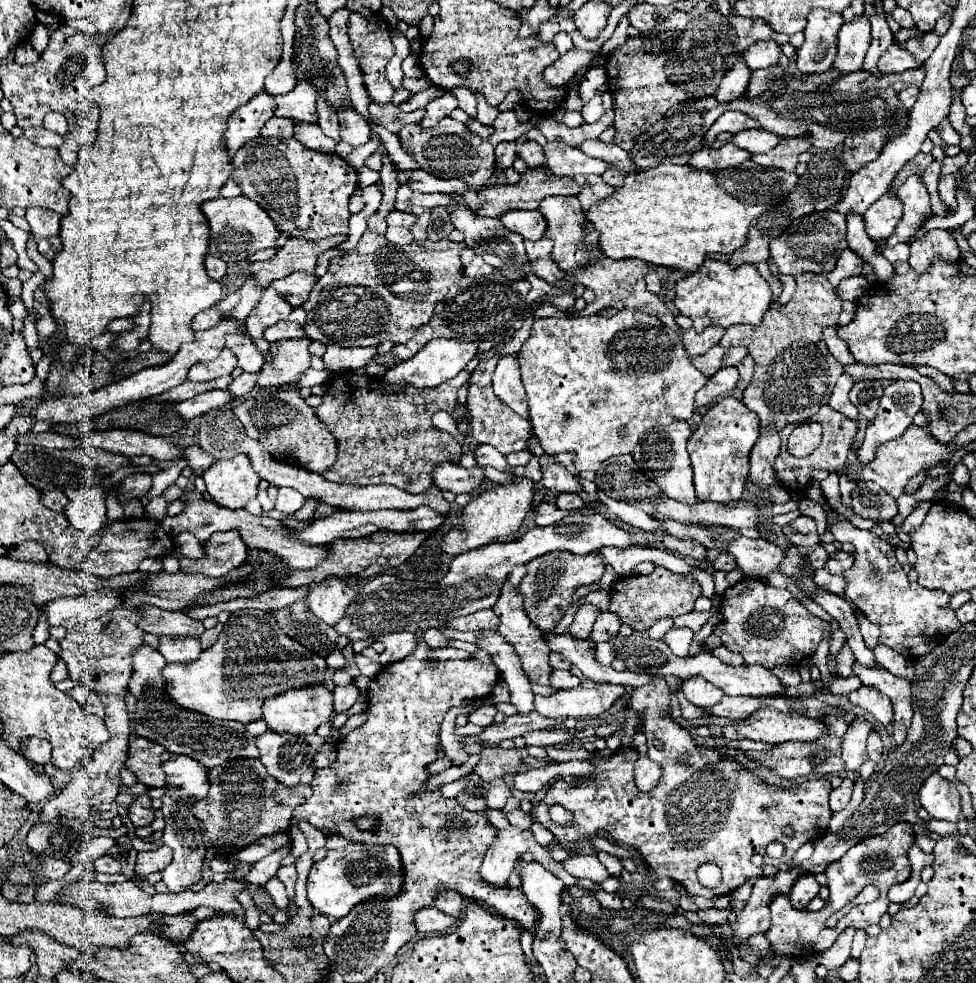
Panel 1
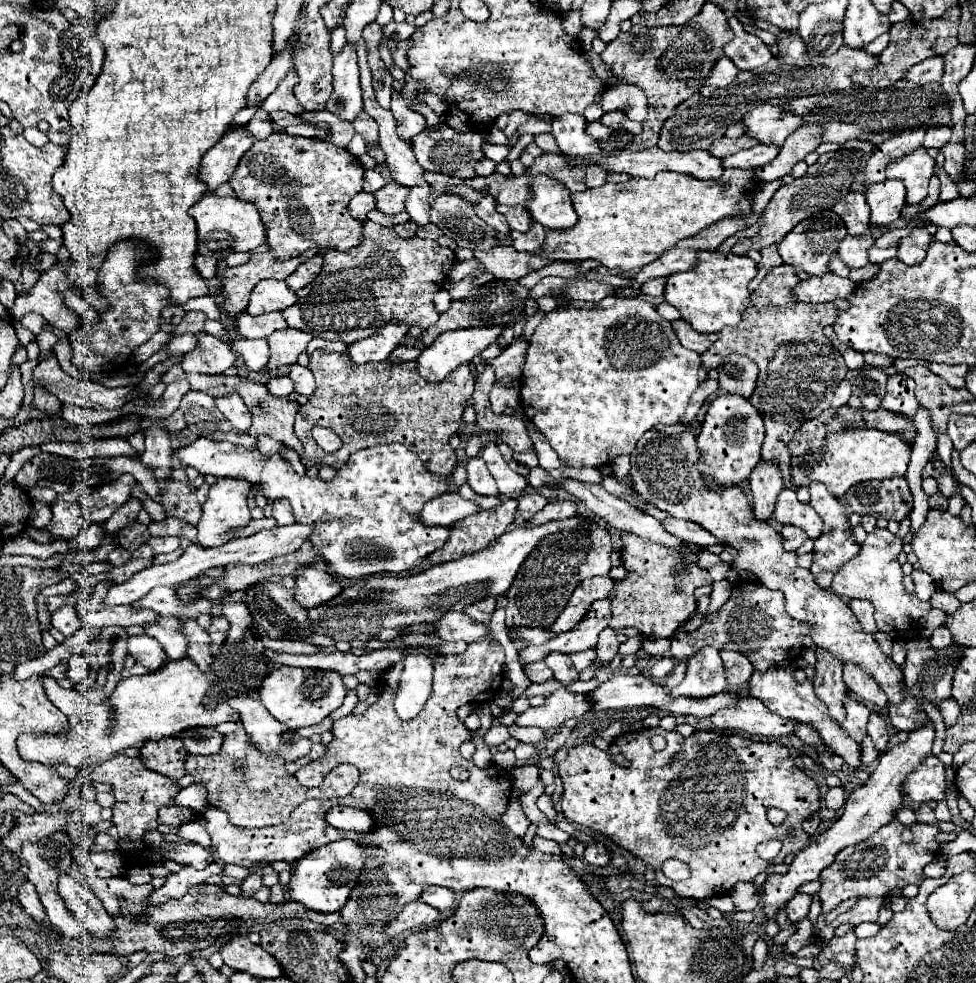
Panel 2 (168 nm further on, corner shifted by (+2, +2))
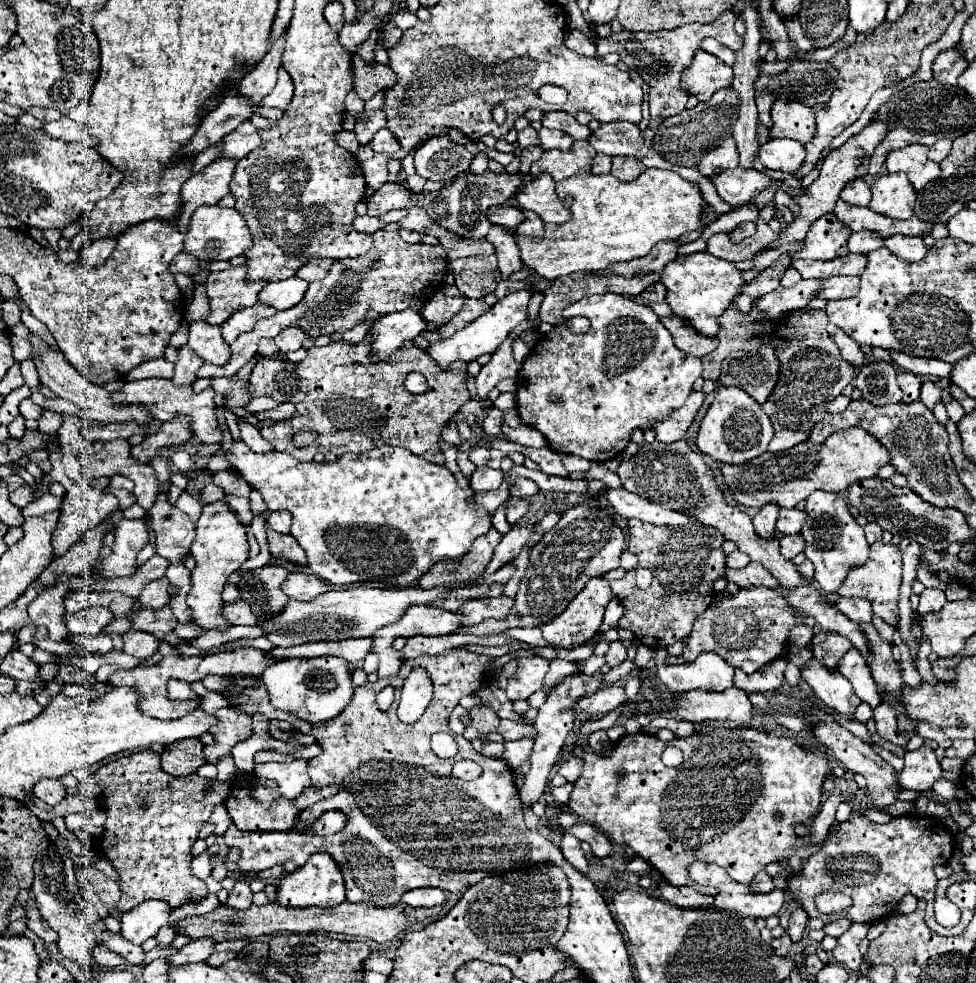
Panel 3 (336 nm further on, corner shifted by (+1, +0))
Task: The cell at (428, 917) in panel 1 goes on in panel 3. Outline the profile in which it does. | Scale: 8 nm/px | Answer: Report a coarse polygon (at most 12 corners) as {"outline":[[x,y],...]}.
{"outline":[[278,903],[218,909],[180,921],[192,939],[256,939],[290,933],[346,933],[386,943],[431,909],[374,907],[288,909]]}

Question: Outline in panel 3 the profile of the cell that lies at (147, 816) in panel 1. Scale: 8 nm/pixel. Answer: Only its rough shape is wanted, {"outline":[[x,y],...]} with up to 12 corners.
{"outline":[[152,749],[92,777],[120,913],[204,899],[192,845],[234,783]]}

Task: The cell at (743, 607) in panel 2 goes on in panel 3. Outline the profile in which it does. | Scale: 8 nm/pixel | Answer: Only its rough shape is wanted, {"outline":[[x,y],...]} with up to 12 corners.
{"outline":[[746,587],[694,623],[682,659],[712,651],[744,673],[782,657],[802,623],[786,597]]}

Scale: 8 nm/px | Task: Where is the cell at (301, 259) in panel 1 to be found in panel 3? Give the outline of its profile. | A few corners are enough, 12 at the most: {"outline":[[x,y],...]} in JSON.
{"outline":[[246,265],[208,275],[206,323],[222,325],[258,301]]}

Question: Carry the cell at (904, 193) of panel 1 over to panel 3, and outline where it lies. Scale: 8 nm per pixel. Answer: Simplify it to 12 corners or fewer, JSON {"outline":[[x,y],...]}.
{"outline":[[928,147],[888,151],[888,173],[906,173],[916,191],[940,175]]}

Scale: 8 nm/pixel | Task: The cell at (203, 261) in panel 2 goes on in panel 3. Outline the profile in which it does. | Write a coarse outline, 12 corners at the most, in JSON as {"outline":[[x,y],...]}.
{"outline":[[180,253],[170,263],[172,273],[196,275],[198,259]]}

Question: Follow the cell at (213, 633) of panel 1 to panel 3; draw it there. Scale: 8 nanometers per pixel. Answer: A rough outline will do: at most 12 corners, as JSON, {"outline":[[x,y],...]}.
{"outline":[[244,599],[226,603],[232,625],[254,625],[254,613]]}

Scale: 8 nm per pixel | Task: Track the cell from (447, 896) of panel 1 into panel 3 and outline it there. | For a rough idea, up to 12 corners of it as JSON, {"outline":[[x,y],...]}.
{"outline":[[432,887],[406,891],[402,903],[410,907],[436,907],[446,899]]}

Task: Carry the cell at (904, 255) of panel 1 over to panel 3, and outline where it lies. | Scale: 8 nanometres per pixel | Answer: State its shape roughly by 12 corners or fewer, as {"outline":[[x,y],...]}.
{"outline":[[830,277],[818,289],[820,299],[856,295],[860,277]]}

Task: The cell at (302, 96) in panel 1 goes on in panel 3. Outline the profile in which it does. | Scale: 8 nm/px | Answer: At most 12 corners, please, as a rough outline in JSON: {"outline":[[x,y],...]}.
{"outline":[[278,69],[274,91],[262,99],[262,107],[284,111],[294,93],[286,69]]}

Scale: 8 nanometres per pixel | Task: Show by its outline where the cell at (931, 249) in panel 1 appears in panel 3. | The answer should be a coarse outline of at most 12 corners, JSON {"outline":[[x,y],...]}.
{"outline":[[892,235],[884,245],[904,261],[926,255],[922,237]]}

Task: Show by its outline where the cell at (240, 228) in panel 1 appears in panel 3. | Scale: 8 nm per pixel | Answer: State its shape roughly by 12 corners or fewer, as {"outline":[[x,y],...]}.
{"outline":[[236,209],[194,211],[184,251],[230,261],[252,247]]}

